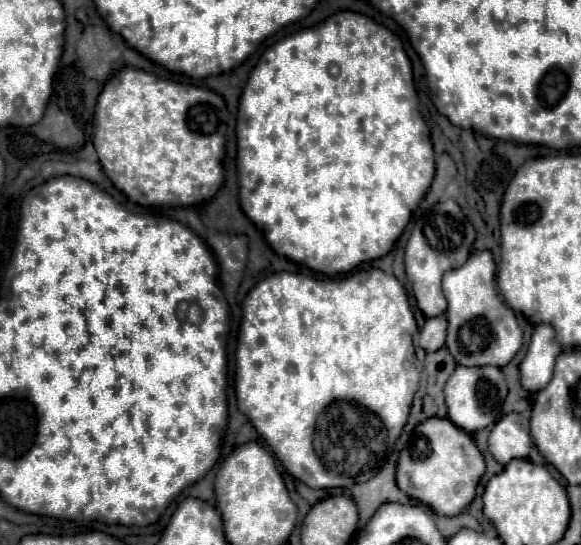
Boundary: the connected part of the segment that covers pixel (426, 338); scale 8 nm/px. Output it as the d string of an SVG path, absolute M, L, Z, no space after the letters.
M444 315L426 319L426 323L418 335L418 345L424 351L438 351L446 343L446 327L448 327L448 321Z

